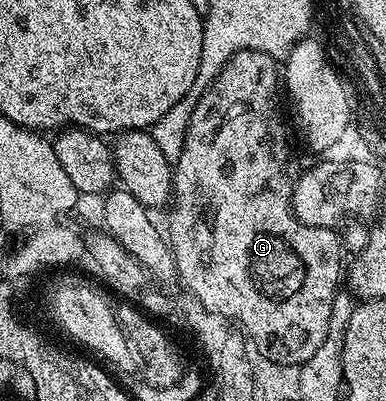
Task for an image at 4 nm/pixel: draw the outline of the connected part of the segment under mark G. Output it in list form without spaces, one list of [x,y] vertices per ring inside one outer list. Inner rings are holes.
[[[243,49],[227,60],[223,72],[202,90],[201,96],[195,102],[195,110],[189,119],[189,127],[185,135],[185,147],[181,147],[179,160],[173,165],[173,204],[170,206],[171,218],[165,226],[169,238],[171,253],[175,257],[178,280],[196,297],[195,301],[209,312],[216,313],[228,320],[238,322],[246,331],[254,350],[267,356],[273,363],[281,365],[300,366],[309,359],[321,343],[325,343],[325,335],[329,331],[329,311],[333,311],[333,299],[340,292],[339,272],[344,272],[344,246],[341,237],[335,229],[325,227],[309,227],[295,215],[291,196],[295,190],[296,170],[291,170],[291,133],[287,130],[287,121],[279,110],[279,93],[281,97],[281,69],[276,58],[268,53]]]

